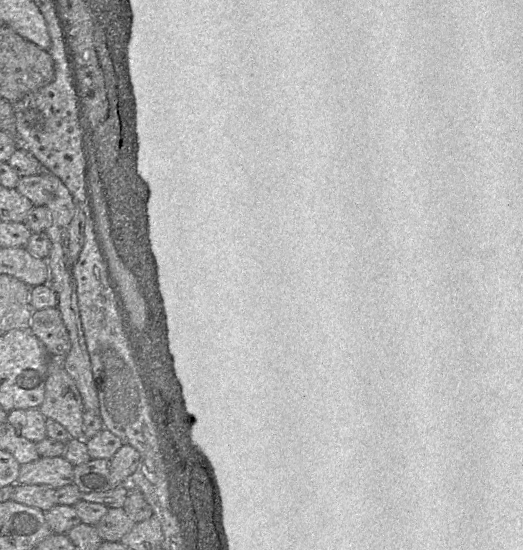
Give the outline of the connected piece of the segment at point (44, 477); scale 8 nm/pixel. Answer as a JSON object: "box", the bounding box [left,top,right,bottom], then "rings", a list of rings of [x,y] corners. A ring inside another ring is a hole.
{"box":[18,456,74,489],"rings":[[[63,456],[39,457],[20,465],[18,484],[43,484],[54,489],[73,484],[74,466]]]}

